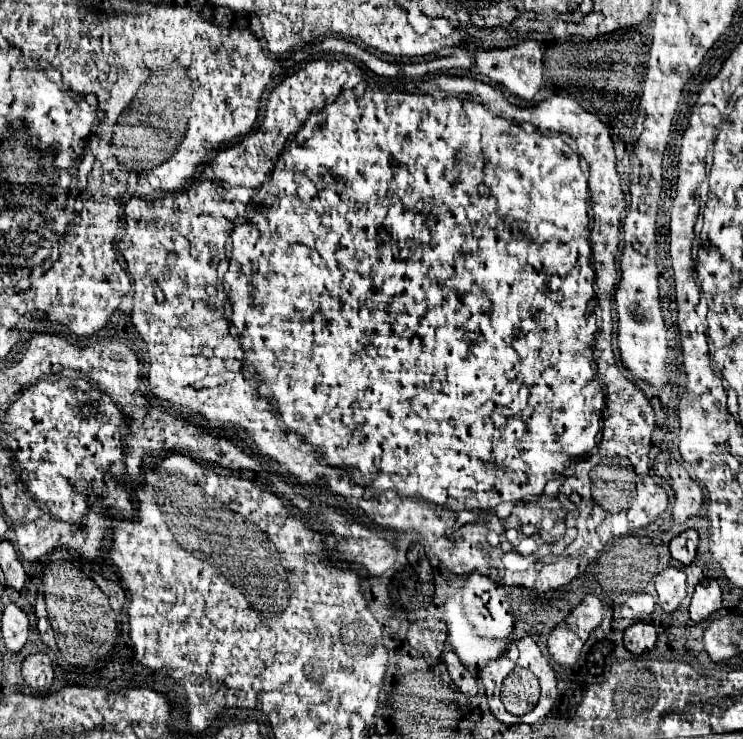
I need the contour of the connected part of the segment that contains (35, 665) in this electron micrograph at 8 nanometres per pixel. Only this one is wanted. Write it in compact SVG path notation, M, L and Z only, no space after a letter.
M31 654L23 660L23 678L35 690L46 689L54 679L54 668L51 658L47 654Z

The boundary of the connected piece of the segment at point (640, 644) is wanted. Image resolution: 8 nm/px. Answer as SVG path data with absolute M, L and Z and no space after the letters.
M635 622L631 624L625 634L623 634L623 644L631 654L643 654L651 648L655 648L657 642L657 632L651 624L643 624L643 622Z

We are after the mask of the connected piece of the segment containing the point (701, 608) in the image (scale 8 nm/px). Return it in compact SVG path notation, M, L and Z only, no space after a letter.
M713 578L699 582L695 586L695 592L693 592L693 598L691 598L691 606L689 606L691 620L693 622L701 622L701 620L705 620L709 614L713 614L719 608L721 608L719 584Z

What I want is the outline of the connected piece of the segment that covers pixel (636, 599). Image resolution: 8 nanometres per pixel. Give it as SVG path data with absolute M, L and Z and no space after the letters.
M633 594L623 604L621 616L629 620L639 620L641 616L651 614L653 610L655 610L655 598L651 594Z

